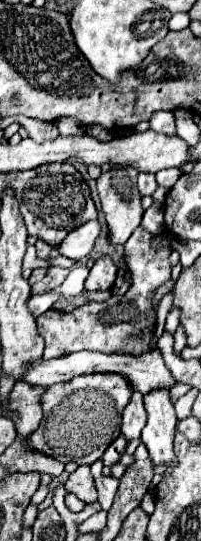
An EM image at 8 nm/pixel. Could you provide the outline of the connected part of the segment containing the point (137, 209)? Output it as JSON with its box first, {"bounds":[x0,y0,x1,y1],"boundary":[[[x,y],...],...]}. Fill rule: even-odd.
{"bounds":[96,165,144,245],"boundary":[[[114,165],[112,169],[108,169],[106,173],[102,173],[96,183],[98,183],[98,197],[102,203],[102,211],[106,217],[106,225],[108,225],[108,241],[112,245],[122,245],[128,241],[128,237],[132,235],[132,231],[140,225],[144,209],[142,209],[142,195],[136,187],[136,177],[138,171],[134,171],[134,167],[118,167]]]}

